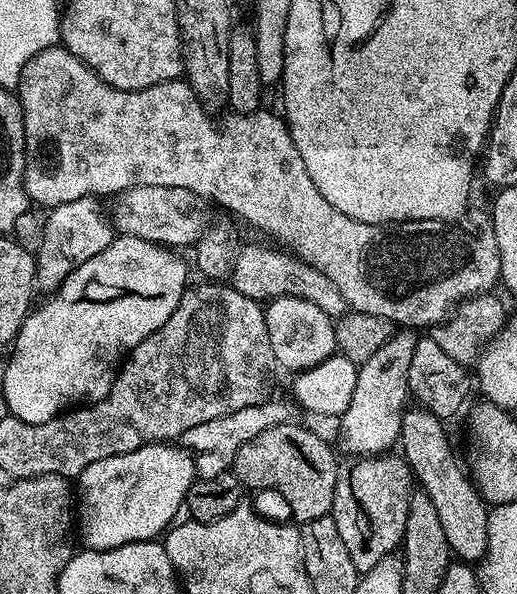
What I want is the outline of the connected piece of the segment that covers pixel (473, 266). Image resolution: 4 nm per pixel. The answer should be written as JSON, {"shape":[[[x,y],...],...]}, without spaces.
{"shape":[[[55,45],[44,49],[28,65],[22,74],[16,88],[19,103],[22,104],[22,120],[24,121],[24,141],[26,142],[26,164],[24,165],[24,189],[26,196],[30,198],[31,204],[39,203],[43,209],[59,207],[68,201],[80,201],[91,197],[103,197],[102,195],[117,196],[123,191],[139,187],[140,185],[168,185],[169,187],[179,187],[188,189],[196,193],[203,201],[211,204],[219,203],[226,210],[234,215],[239,215],[246,223],[251,223],[258,231],[263,231],[266,235],[271,235],[275,239],[275,244],[281,245],[289,254],[300,258],[308,265],[320,269],[336,289],[344,297],[347,308],[351,311],[360,313],[372,313],[372,317],[384,317],[389,323],[393,323],[402,329],[419,329],[427,327],[433,329],[440,323],[445,323],[448,316],[455,310],[457,304],[464,299],[470,299],[474,295],[485,295],[491,290],[493,283],[497,284],[500,279],[500,249],[496,245],[496,233],[494,225],[490,222],[489,214],[484,210],[471,210],[468,220],[474,227],[458,227],[457,222],[444,219],[421,219],[415,223],[394,223],[386,225],[380,223],[365,223],[356,221],[352,217],[344,217],[340,209],[335,209],[333,205],[328,205],[324,197],[320,194],[320,189],[312,185],[312,177],[308,177],[308,169],[304,169],[304,160],[296,149],[296,145],[290,136],[290,130],[286,128],[286,120],[281,114],[259,109],[240,115],[237,113],[227,114],[227,119],[223,121],[222,128],[214,124],[211,112],[205,103],[199,101],[196,93],[191,89],[190,84],[182,79],[172,79],[169,83],[157,83],[148,89],[139,91],[121,91],[112,85],[108,85],[90,67],[85,67],[71,51],[66,50],[61,45]]]}

